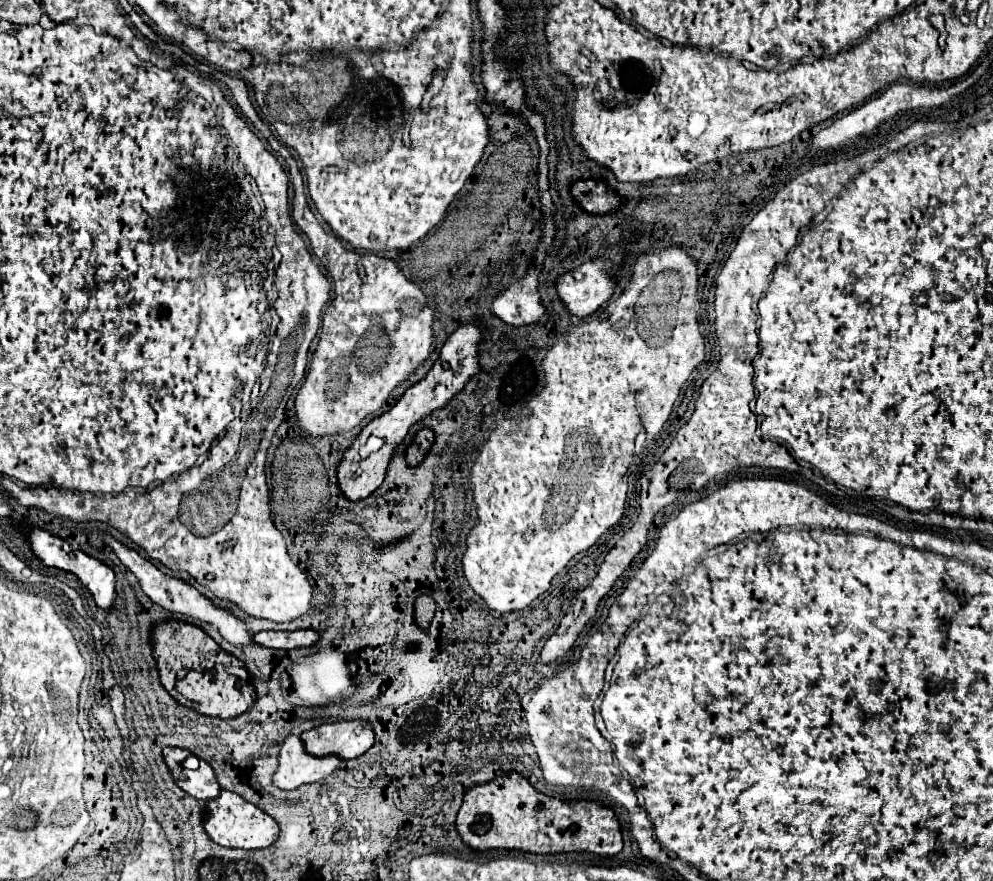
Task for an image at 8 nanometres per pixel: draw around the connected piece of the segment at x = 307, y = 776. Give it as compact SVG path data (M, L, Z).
M290 734L280 750L280 766L274 774L274 784L282 790L294 790L300 784L320 782L330 776L340 762L342 758L334 754L328 754L328 758L312 758L312 754L304 750L302 738Z

